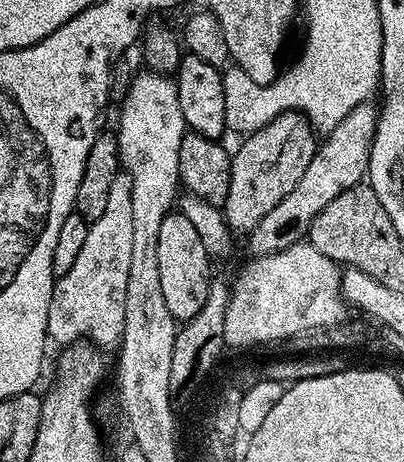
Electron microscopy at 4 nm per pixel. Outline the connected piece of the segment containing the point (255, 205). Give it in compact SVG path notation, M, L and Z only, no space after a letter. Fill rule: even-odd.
M282 112L267 126L248 133L245 140L232 153L231 182L227 186L227 198L223 201L225 220L234 233L248 234L263 217L283 202L291 190L295 190L299 178L307 171L311 158L317 153L318 137L315 129L299 112Z

